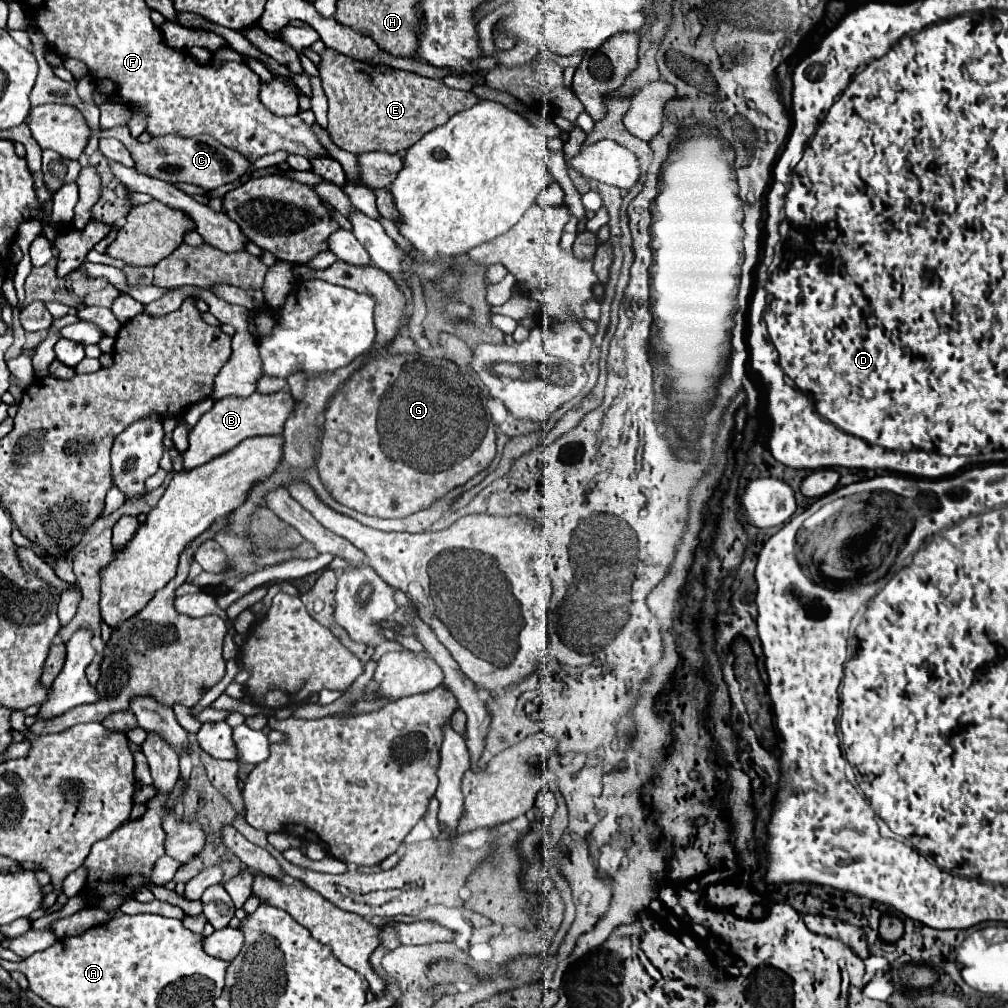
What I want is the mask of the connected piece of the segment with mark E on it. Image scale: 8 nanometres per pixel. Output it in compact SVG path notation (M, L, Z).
M323 49L319 57L317 69L329 99L329 137L339 149L355 155L369 151L407 151L421 135L445 125L455 113L479 101L471 91L452 89L443 85L443 81L407 71L379 71L339 51Z

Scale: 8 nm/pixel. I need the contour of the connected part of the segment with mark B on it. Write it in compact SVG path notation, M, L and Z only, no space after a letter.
M255 391L249 397L225 397L221 401L215 401L213 409L207 411L189 431L189 449L183 453L185 469L195 469L199 465L205 465L217 455L233 449L247 437L281 435L283 425L287 417L293 413L293 409L295 409L295 399L287 391L277 391L269 395Z

